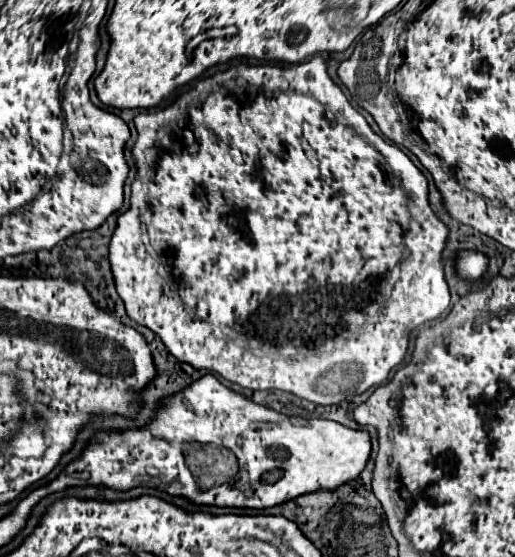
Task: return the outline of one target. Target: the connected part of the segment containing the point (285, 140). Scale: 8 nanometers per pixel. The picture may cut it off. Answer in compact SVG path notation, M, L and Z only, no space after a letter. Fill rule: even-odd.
M314 57L287 69L267 63L234 65L224 73L202 79L192 91L180 95L166 109L138 113L134 117L134 125L138 129L138 141L134 143L138 177L132 183L130 209L118 217L116 231L110 239L110 263L116 291L126 305L128 317L138 325L152 329L178 361L190 363L196 369L206 369L242 385L244 389L280 389L318 405L332 405L346 399L346 395L360 395L370 387L384 383L390 371L404 361L408 353L410 331L422 323L438 319L440 313L448 307L450 291L448 283L444 281L444 269L440 263L440 253L444 249L448 231L446 225L440 223L428 207L428 179L396 145L376 135L364 117L352 109L342 89L328 77L322 57ZM140 227L148 227L150 247L154 251L150 251L142 241ZM402 233L404 251L408 253L400 263L400 279L392 289L392 295L382 301L380 283L384 273L390 271L402 257Z

